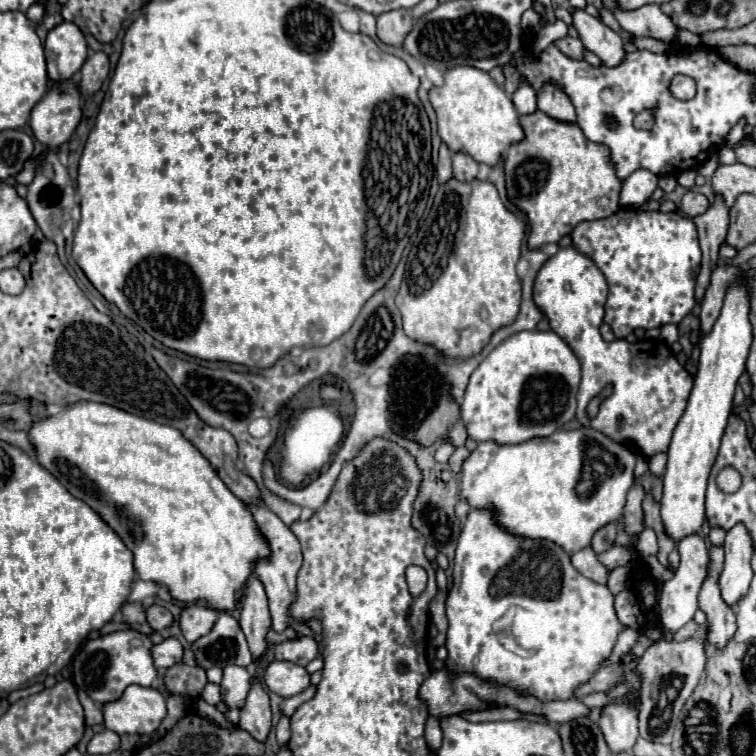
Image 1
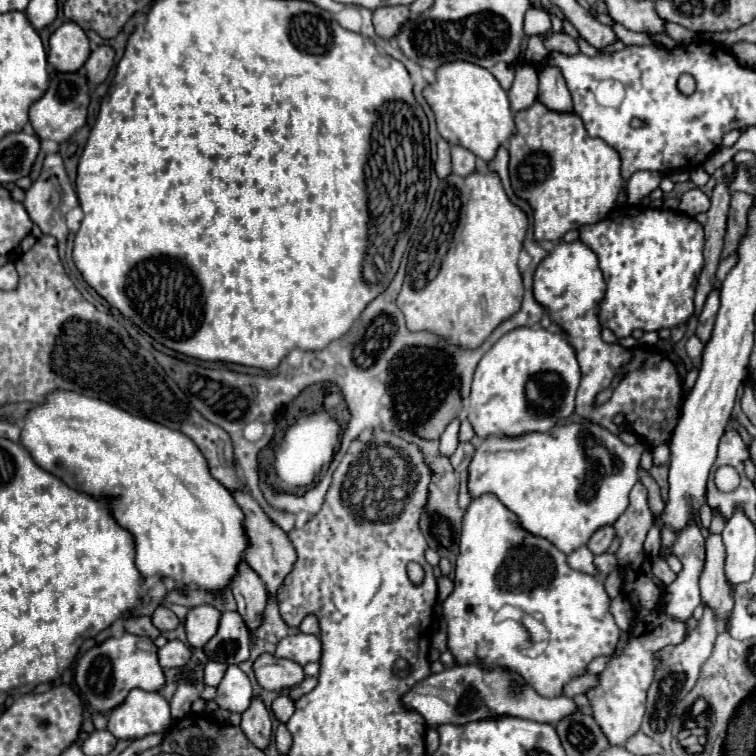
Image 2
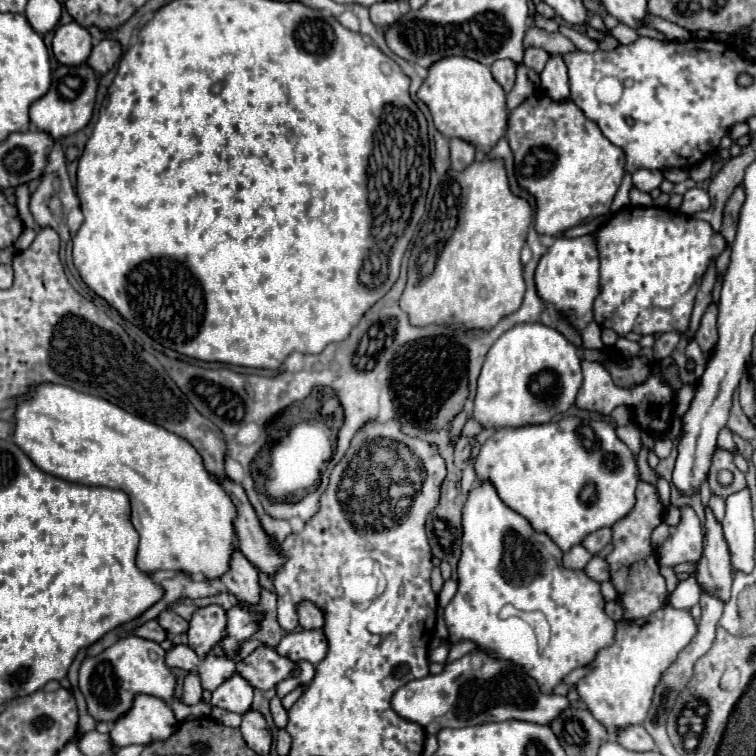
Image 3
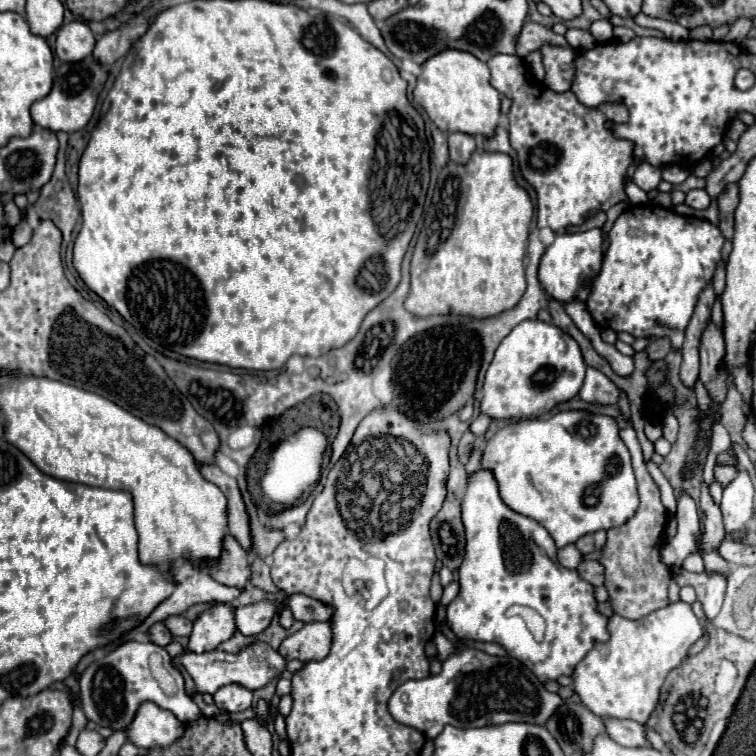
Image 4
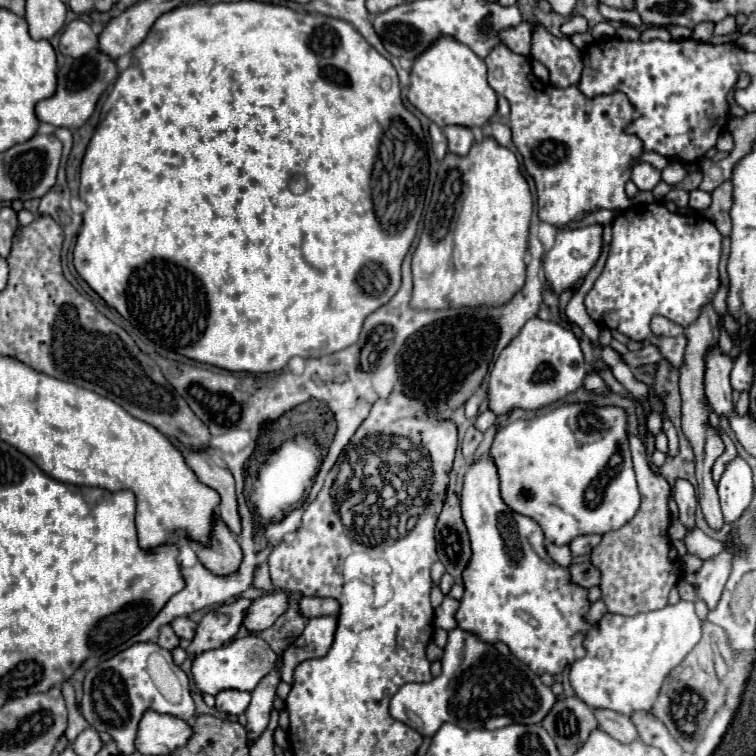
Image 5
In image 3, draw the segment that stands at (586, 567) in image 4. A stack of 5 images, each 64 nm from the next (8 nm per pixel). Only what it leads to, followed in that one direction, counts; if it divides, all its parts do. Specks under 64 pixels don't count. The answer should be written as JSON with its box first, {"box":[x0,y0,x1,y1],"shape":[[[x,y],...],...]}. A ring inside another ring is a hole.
{"box":[584,556,610,582],"shape":[[[594,556],[590,562],[588,562],[588,568],[584,570],[592,580],[596,582],[604,582],[604,580],[610,580],[610,566],[608,566],[608,560],[602,558],[602,556]]]}

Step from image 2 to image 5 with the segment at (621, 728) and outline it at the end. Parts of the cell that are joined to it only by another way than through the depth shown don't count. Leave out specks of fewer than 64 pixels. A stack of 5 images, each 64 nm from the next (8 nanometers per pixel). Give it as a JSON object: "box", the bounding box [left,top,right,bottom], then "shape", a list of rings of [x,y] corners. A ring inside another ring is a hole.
{"box":[570,600,700,716],"shape":[[[680,600],[674,606],[666,606],[654,612],[644,612],[636,616],[620,616],[620,614],[606,614],[600,620],[600,626],[588,632],[584,646],[586,656],[576,660],[570,666],[570,684],[576,696],[586,702],[592,710],[614,710],[618,714],[632,716],[634,712],[650,712],[664,678],[688,656],[688,652],[700,642],[700,618],[694,612],[694,602]]]}

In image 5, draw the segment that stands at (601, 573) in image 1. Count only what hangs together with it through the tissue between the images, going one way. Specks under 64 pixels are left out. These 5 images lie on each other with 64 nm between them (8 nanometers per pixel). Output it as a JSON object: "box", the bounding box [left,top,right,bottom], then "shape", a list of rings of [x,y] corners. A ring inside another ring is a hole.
{"box":[548,544,574,568],"shape":[[[548,544],[548,554],[552,556],[552,560],[564,568],[570,568],[572,562],[574,562],[574,556],[572,556],[572,550],[570,546],[554,546],[554,544]]]}

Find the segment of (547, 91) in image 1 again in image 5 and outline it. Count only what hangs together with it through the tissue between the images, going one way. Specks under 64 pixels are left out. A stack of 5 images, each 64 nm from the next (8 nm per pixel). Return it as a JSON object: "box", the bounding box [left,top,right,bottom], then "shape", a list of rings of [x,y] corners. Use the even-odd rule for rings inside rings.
{"box":[532,26,582,88],"shape":[[[534,26],[532,58],[540,60],[548,68],[552,86],[568,88],[578,84],[582,72],[582,56],[566,36],[558,38],[548,34],[542,26]]]}

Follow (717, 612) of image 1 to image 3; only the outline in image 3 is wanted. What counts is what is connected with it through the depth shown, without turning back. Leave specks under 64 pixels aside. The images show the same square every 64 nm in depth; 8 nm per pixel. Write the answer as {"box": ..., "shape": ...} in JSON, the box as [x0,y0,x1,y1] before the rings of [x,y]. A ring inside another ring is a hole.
{"box":[698,510,732,602],"shape":[[[706,510],[704,526],[704,554],[698,564],[698,582],[706,594],[728,602],[732,590],[732,568],[722,526],[714,520],[710,510]]]}

